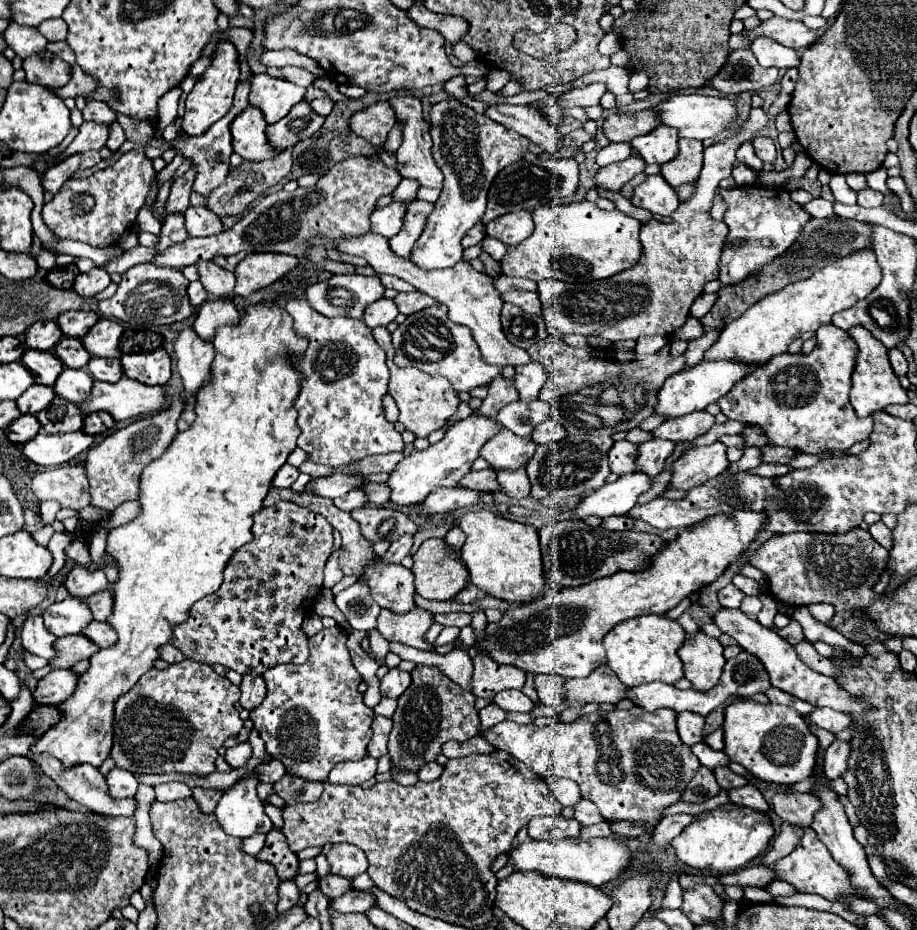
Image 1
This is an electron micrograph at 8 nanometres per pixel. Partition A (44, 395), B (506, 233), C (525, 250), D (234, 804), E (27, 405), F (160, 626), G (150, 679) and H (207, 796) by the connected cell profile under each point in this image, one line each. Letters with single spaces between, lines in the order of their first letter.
A E
B
C
D
F
G
H

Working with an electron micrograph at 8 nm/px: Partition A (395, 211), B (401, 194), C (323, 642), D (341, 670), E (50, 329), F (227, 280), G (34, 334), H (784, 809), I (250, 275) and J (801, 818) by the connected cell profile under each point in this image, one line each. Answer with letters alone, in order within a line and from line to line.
A
B
C D
E G
F
H J
I

